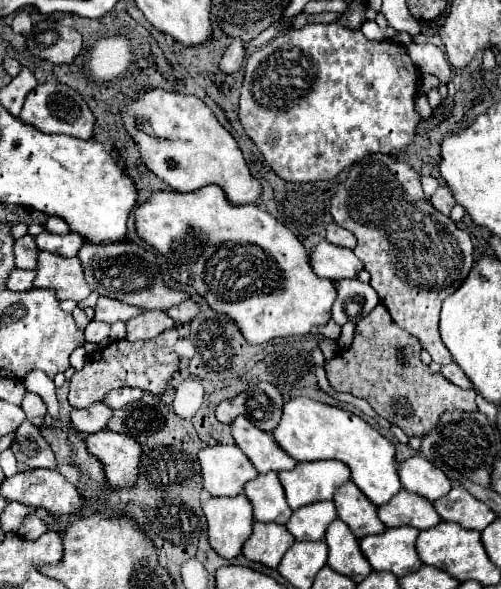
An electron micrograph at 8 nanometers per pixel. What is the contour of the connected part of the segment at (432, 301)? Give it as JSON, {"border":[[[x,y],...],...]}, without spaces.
{"border":[[[368,153],[366,159],[356,161],[350,167],[344,181],[338,185],[336,193],[330,199],[330,215],[340,227],[352,231],[358,239],[354,255],[372,275],[370,285],[376,289],[380,301],[388,307],[394,323],[406,329],[410,335],[418,337],[422,347],[432,355],[434,361],[438,361],[440,365],[452,363],[454,359],[450,357],[450,351],[440,339],[438,321],[444,299],[464,283],[474,265],[472,241],[468,231],[460,229],[450,217],[438,213],[430,205],[430,201],[424,199],[420,175],[410,163],[380,153]]]}

